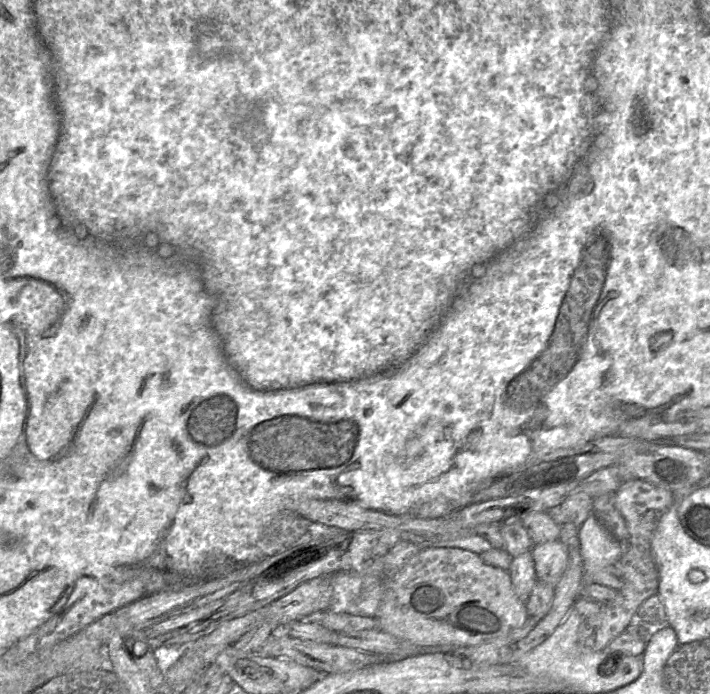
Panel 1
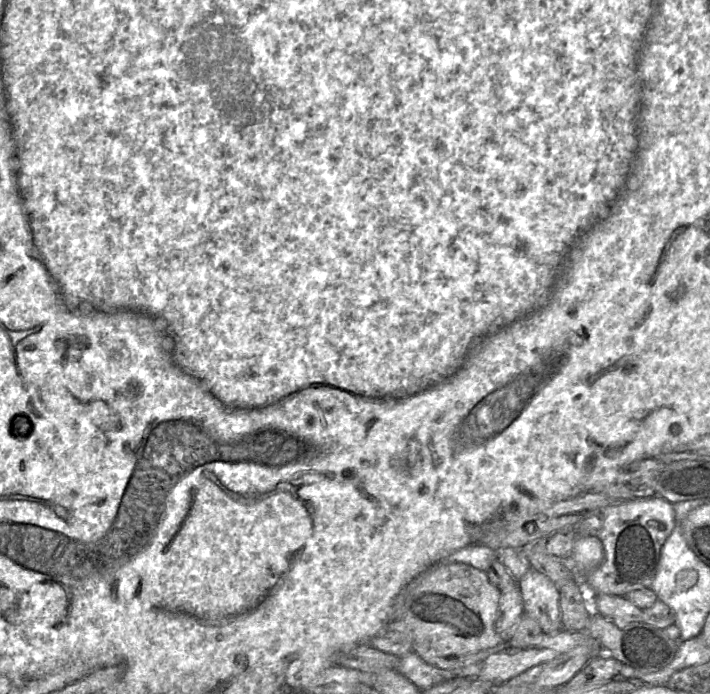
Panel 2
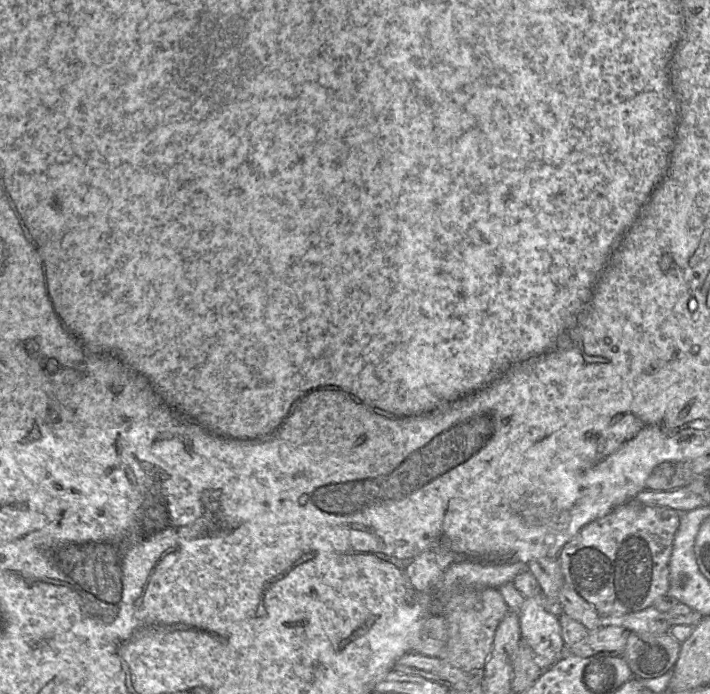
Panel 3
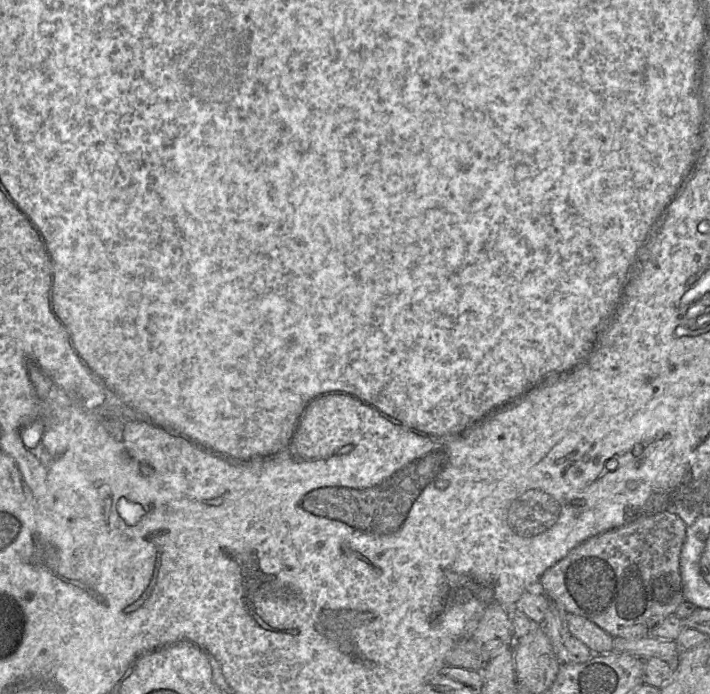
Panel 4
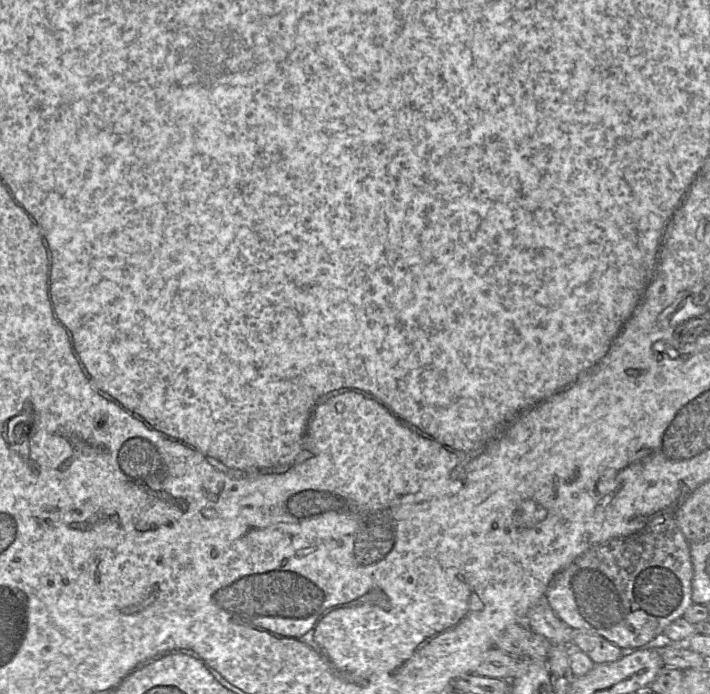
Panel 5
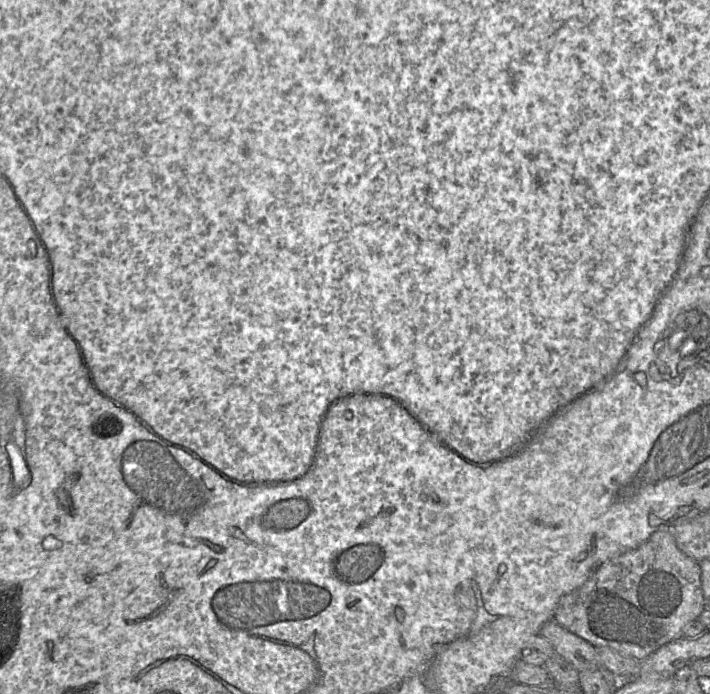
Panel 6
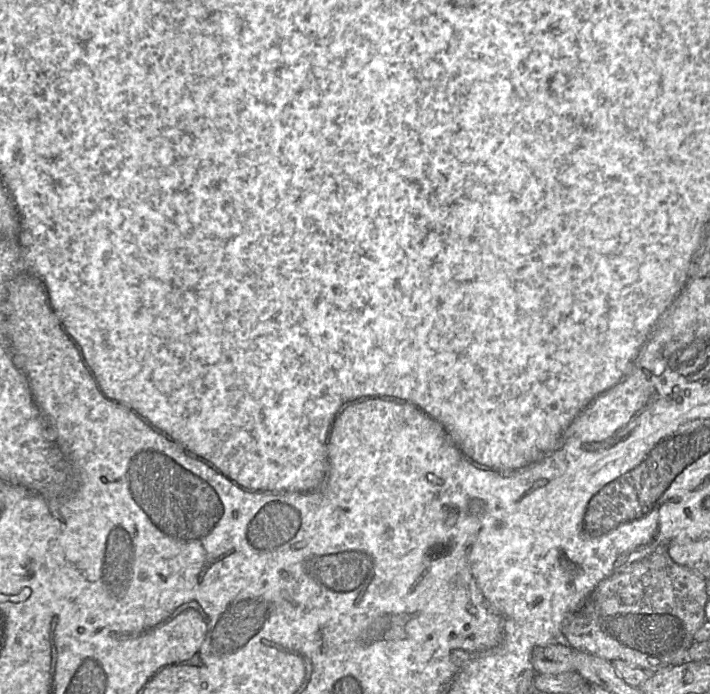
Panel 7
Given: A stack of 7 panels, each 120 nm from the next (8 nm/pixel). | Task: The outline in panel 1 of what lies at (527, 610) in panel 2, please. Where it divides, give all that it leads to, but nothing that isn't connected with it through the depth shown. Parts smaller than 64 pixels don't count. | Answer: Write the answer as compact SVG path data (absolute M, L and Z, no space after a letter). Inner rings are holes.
M558 539L535 544L531 548L531 552L537 580L556 585L567 566L568 551L566 546Z

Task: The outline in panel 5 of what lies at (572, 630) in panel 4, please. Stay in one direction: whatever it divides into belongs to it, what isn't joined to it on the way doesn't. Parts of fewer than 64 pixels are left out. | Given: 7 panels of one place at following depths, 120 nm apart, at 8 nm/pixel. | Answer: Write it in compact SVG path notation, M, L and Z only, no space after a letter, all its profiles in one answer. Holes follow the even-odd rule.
M573 629L572 642L595 664L615 662L624 655L624 651L615 644L584 630Z

